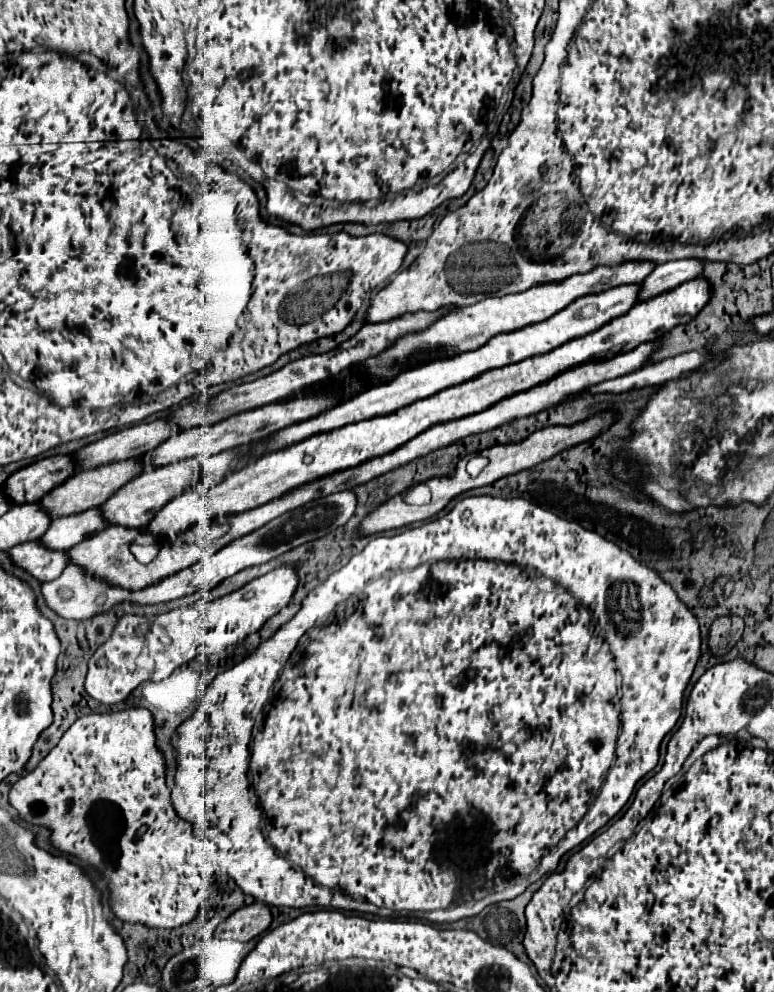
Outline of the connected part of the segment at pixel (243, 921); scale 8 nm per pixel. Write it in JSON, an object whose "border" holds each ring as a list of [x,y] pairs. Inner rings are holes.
{"border":[[[254,902],[250,906],[244,906],[244,908],[236,910],[232,916],[228,916],[216,928],[216,936],[248,942],[254,936],[262,934],[270,926],[270,922],[272,922],[272,914],[270,914],[268,906],[260,904],[260,902]]]}

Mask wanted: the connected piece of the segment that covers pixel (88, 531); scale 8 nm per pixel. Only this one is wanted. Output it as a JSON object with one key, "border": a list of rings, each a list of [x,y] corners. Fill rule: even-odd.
{"border":[[[90,508],[84,512],[76,512],[70,516],[60,516],[50,524],[46,534],[40,538],[44,546],[48,548],[58,548],[58,550],[68,550],[82,540],[102,532],[108,528],[108,520],[100,512],[100,508]]]}

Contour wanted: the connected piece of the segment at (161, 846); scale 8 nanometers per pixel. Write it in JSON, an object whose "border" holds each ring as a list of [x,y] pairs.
{"border":[[[128,708],[122,712],[112,712],[112,714],[90,714],[90,716],[82,716],[78,718],[60,738],[60,742],[48,752],[48,756],[38,764],[38,768],[26,776],[22,776],[12,788],[10,788],[10,804],[12,808],[16,808],[20,822],[32,824],[32,826],[44,826],[46,830],[50,830],[50,844],[70,856],[80,858],[82,862],[86,862],[88,866],[92,866],[96,872],[102,874],[102,878],[106,880],[108,886],[108,902],[112,908],[112,914],[126,922],[126,924],[144,924],[148,928],[178,928],[188,924],[190,920],[194,920],[194,916],[198,914],[200,906],[209,898],[212,893],[212,884],[214,884],[214,876],[218,868],[218,861],[210,860],[206,848],[203,848],[200,838],[194,836],[192,832],[192,824],[188,824],[186,820],[182,820],[174,806],[172,806],[172,798],[170,798],[170,789],[174,789],[174,773],[176,767],[177,754],[172,746],[172,750],[162,750],[158,744],[158,736],[154,732],[154,716],[150,710],[146,708]]]}

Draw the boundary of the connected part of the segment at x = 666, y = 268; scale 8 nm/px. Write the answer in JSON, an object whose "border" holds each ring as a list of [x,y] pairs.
{"border":[[[684,258],[684,260],[664,262],[642,282],[646,284],[646,292],[642,292],[642,300],[648,300],[652,296],[676,288],[678,284],[694,280],[702,274],[702,270],[704,270],[704,260]]]}

